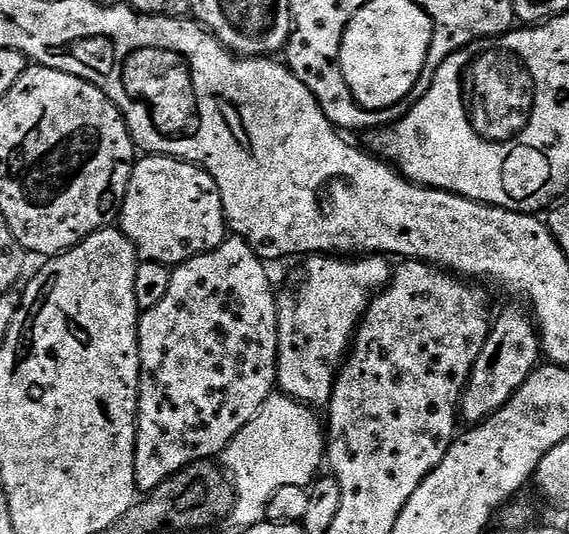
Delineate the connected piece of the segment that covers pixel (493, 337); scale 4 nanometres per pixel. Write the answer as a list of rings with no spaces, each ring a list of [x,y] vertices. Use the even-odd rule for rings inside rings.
[[[512,306],[500,315],[495,315],[491,323],[486,344],[482,344],[482,352],[478,352],[478,360],[474,360],[472,374],[468,377],[468,386],[460,399],[459,417],[468,424],[485,422],[494,412],[498,412],[526,384],[528,377],[536,371],[542,362],[540,332],[533,315],[527,309],[519,310]]]

